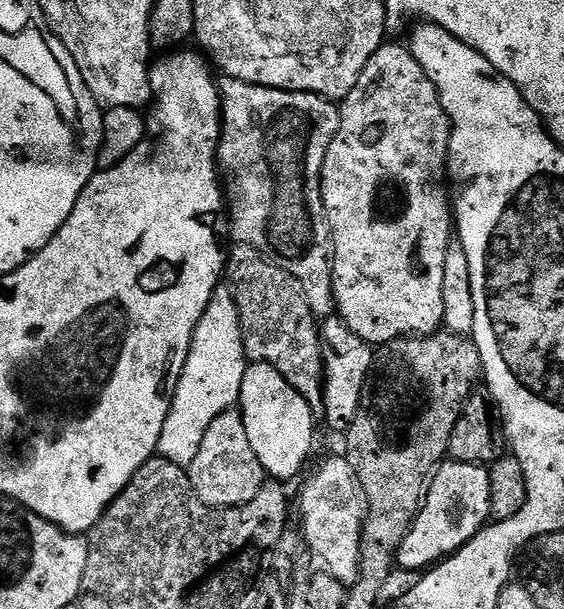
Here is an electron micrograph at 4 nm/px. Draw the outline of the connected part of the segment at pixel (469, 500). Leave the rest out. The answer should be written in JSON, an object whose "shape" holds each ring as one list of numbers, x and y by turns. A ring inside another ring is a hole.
{"shape":[[452,459,438,465,426,490,421,509,397,552,396,564,425,571,462,549,490,520,491,479,484,465,468,465]]}

